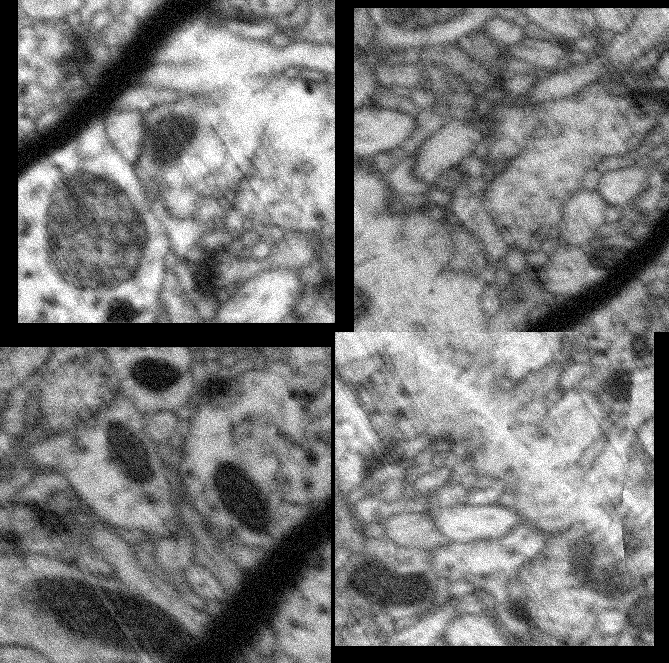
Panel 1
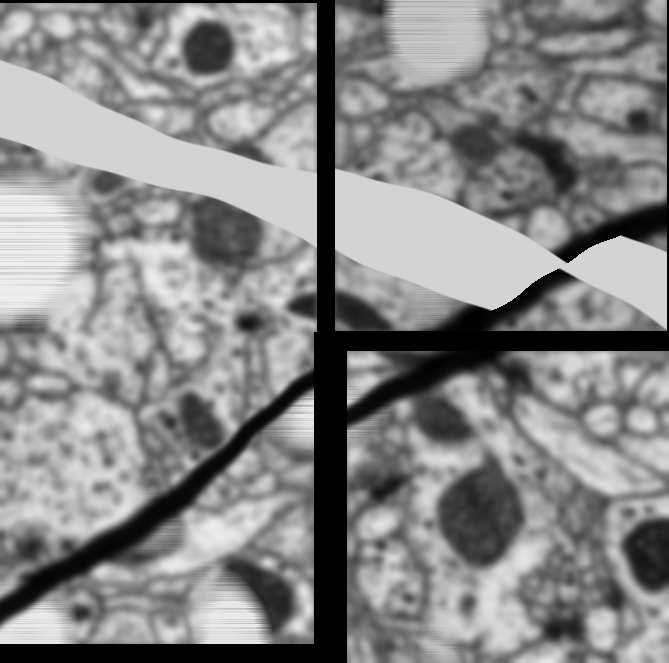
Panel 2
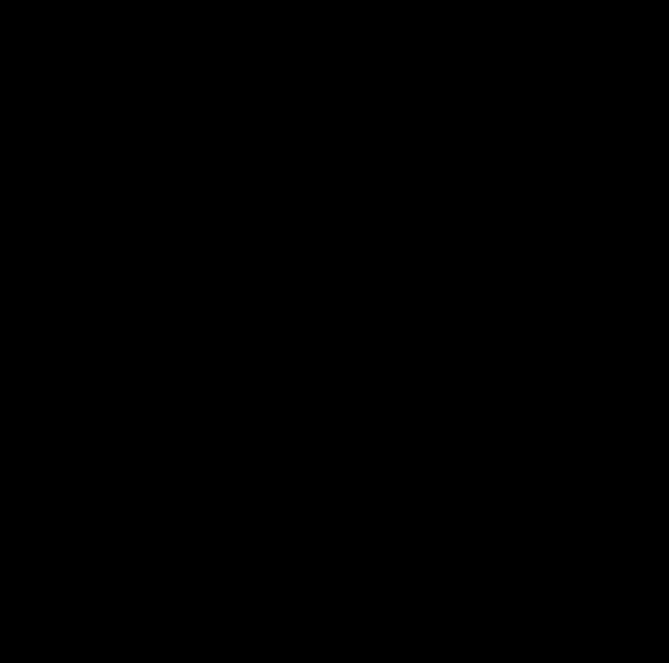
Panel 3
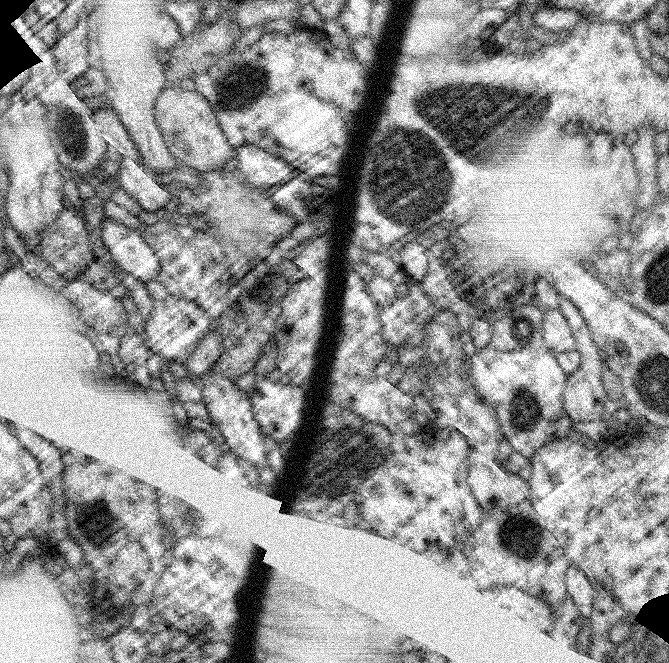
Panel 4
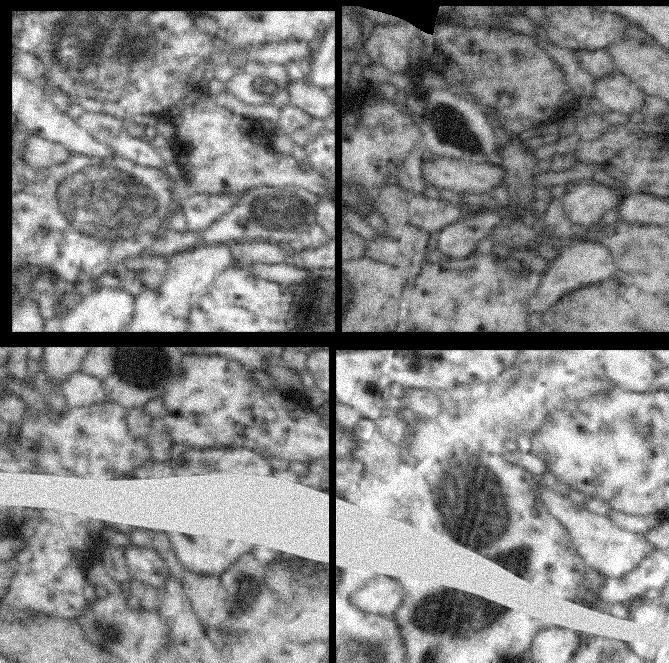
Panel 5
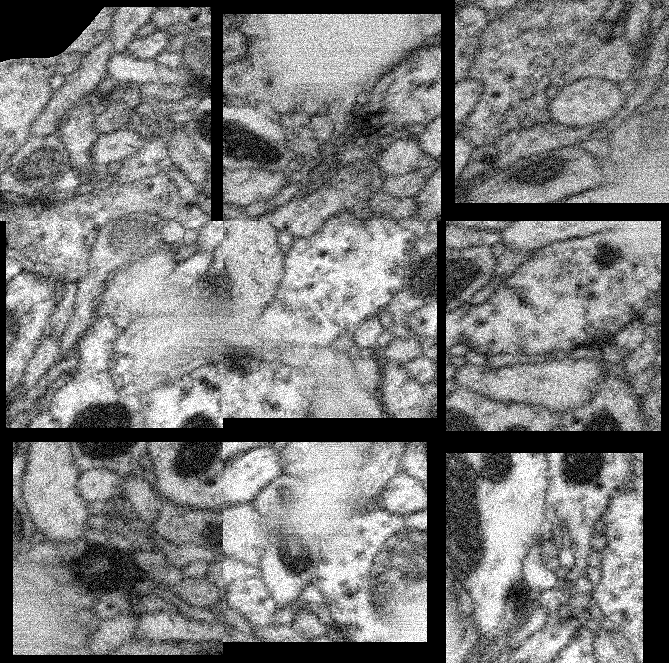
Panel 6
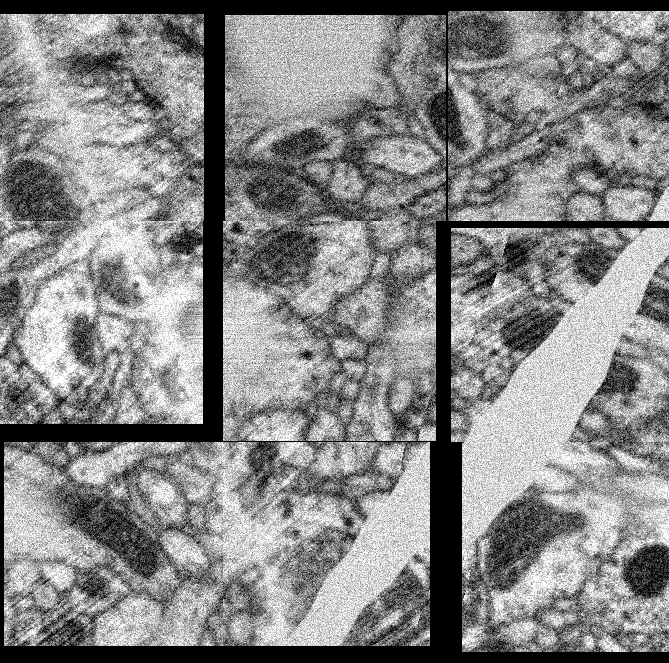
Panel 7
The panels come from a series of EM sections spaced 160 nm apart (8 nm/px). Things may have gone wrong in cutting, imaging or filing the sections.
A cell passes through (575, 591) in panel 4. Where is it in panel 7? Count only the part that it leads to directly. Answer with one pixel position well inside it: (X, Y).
(115, 334)

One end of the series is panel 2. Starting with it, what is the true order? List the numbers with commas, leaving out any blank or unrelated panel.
2, 4, 5, 6, 7, 1

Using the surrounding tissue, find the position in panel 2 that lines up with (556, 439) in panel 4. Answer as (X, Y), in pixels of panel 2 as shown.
(160, 447)

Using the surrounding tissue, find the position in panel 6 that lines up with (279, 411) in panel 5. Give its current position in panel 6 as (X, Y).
(240, 393)

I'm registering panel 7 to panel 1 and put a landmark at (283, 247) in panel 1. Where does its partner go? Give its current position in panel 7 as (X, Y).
(608, 640)

